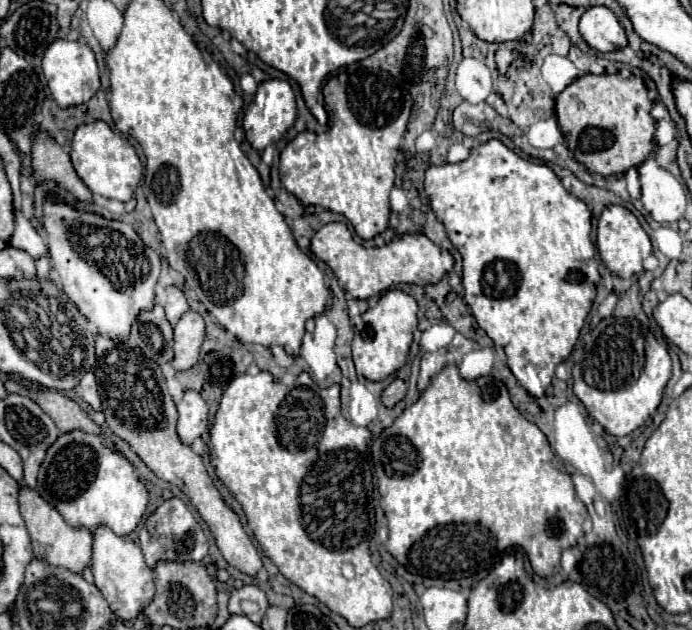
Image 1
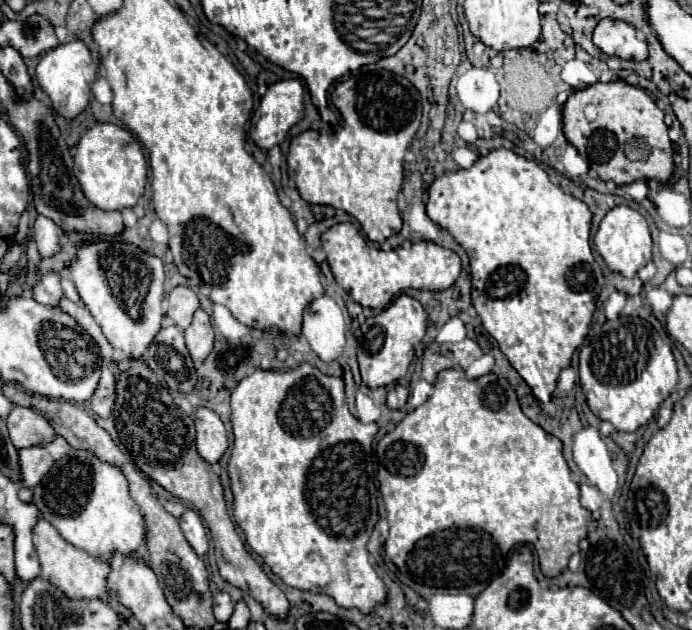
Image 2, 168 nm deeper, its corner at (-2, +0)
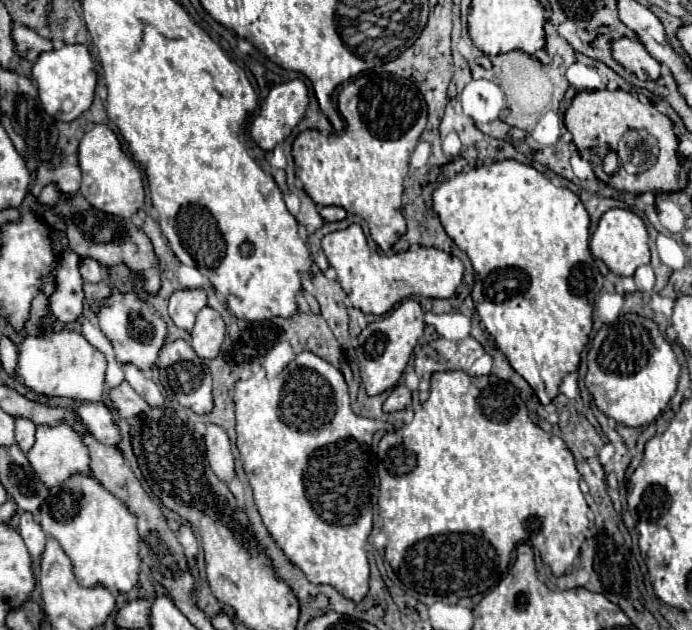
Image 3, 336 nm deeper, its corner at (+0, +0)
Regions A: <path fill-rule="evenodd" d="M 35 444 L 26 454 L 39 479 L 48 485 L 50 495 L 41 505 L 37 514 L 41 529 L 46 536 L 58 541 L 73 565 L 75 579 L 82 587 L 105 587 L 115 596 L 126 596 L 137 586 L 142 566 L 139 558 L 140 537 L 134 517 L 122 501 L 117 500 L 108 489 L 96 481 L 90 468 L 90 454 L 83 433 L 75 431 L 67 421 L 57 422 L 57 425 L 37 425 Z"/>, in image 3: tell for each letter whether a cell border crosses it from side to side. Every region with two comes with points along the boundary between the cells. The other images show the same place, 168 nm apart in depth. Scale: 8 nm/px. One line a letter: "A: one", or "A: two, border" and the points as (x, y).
A: two, border (93, 478), (76, 473), (51, 489)

